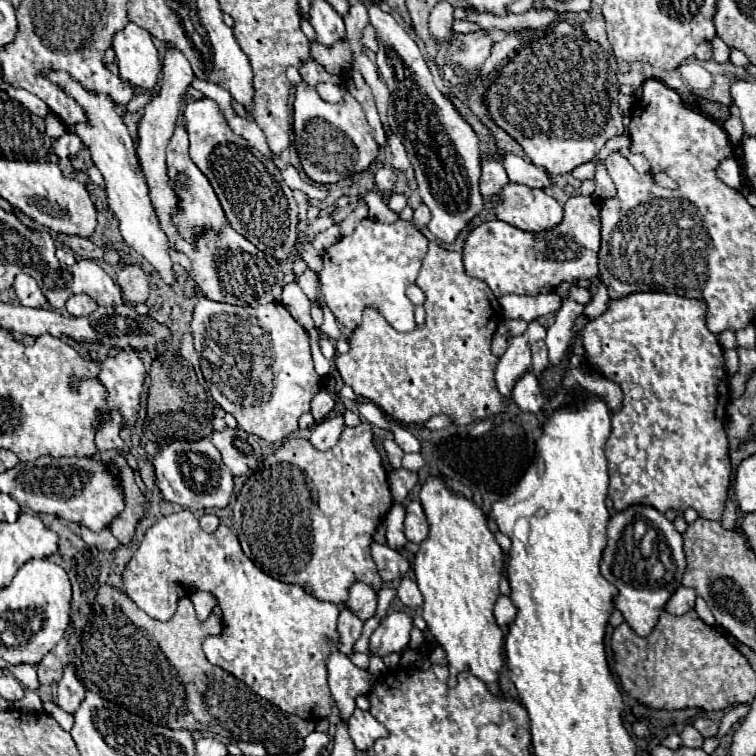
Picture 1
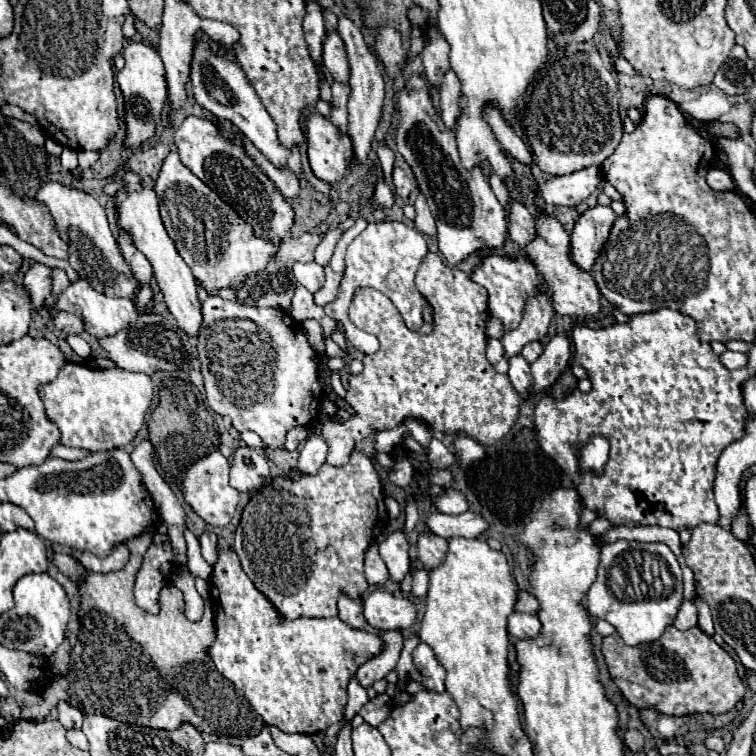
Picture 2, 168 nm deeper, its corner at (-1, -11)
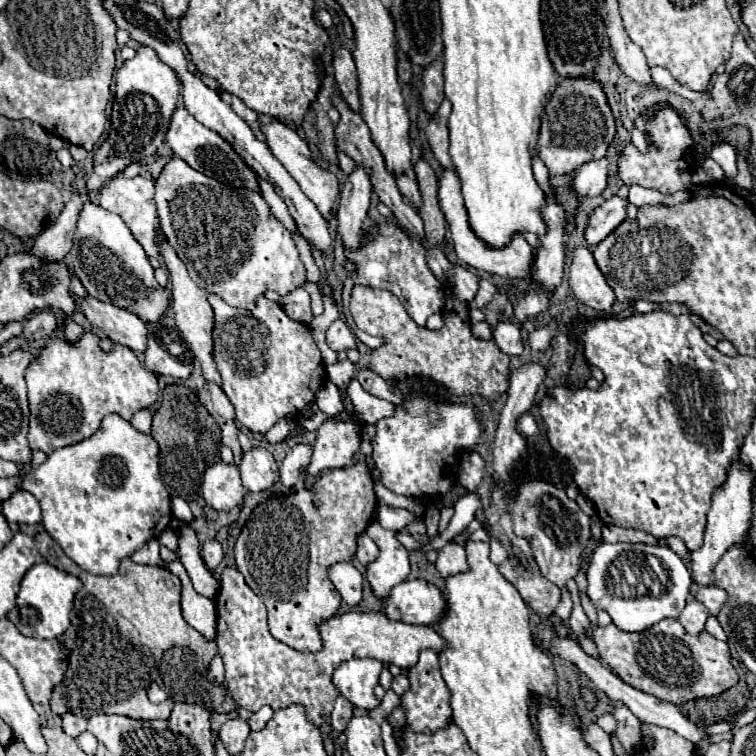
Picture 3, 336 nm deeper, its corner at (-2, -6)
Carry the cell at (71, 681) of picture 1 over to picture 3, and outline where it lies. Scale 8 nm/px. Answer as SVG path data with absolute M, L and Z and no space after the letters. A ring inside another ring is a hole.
M70 711L62 715L62 729L70 735L70 737L78 737L82 731L86 731L86 719L72 715Z

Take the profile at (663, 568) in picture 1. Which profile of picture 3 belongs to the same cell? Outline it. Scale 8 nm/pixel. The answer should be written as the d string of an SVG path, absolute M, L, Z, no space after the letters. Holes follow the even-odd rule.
M600 543L588 567L588 597L596 609L608 611L622 631L644 631L666 617L678 617L688 601L692 575L668 547L646 543Z

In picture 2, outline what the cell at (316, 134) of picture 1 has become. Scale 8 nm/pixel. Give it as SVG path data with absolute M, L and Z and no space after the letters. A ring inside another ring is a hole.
M309 114L307 118L309 164L323 182L339 182L351 168L351 140L341 136L331 120Z

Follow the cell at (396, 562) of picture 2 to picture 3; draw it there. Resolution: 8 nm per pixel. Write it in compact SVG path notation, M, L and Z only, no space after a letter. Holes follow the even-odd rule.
M372 523L366 529L366 535L374 539L380 547L380 557L368 565L368 581L372 585L374 595L380 599L388 595L388 591L402 583L410 573L410 561L406 547L398 541L396 531L388 531L380 527L380 523Z

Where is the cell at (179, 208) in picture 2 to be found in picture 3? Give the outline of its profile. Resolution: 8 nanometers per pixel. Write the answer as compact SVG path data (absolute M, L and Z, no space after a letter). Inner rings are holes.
M174 157L156 179L154 199L168 243L184 261L192 281L208 293L216 293L230 305L246 309L266 289L286 295L304 283L304 263L296 255L292 235L272 217L260 193L244 189L242 201L238 191L222 187L222 183Z

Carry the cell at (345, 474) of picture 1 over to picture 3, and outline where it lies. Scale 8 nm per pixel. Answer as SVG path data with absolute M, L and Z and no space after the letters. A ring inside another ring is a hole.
M358 461L352 467L324 471L312 487L302 487L290 493L272 493L266 501L258 503L240 531L234 557L236 567L244 573L246 583L264 599L268 607L270 633L298 651L320 651L322 641L316 625L336 615L342 599L328 579L328 567L332 563L350 563L356 555L356 541L376 521L378 499L374 495L374 481L366 461Z

